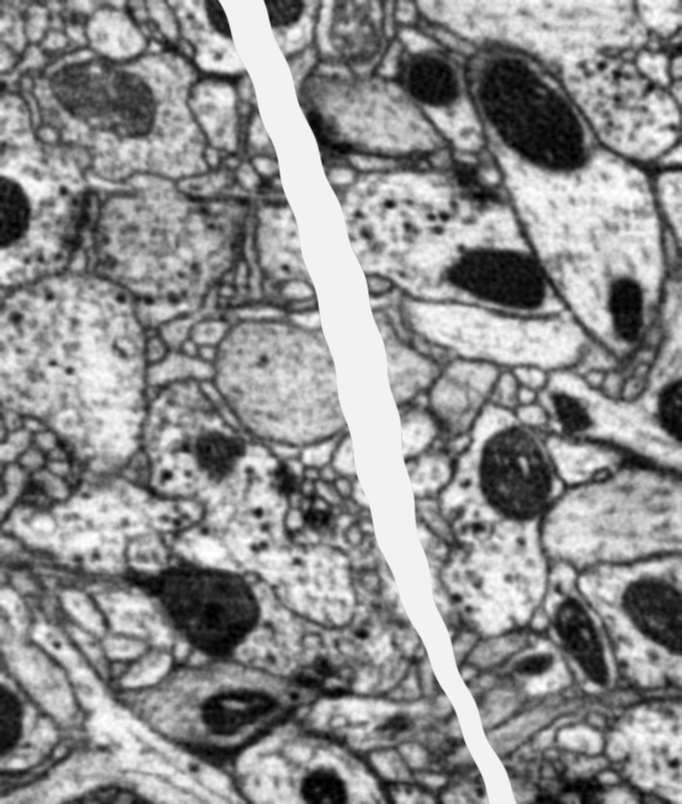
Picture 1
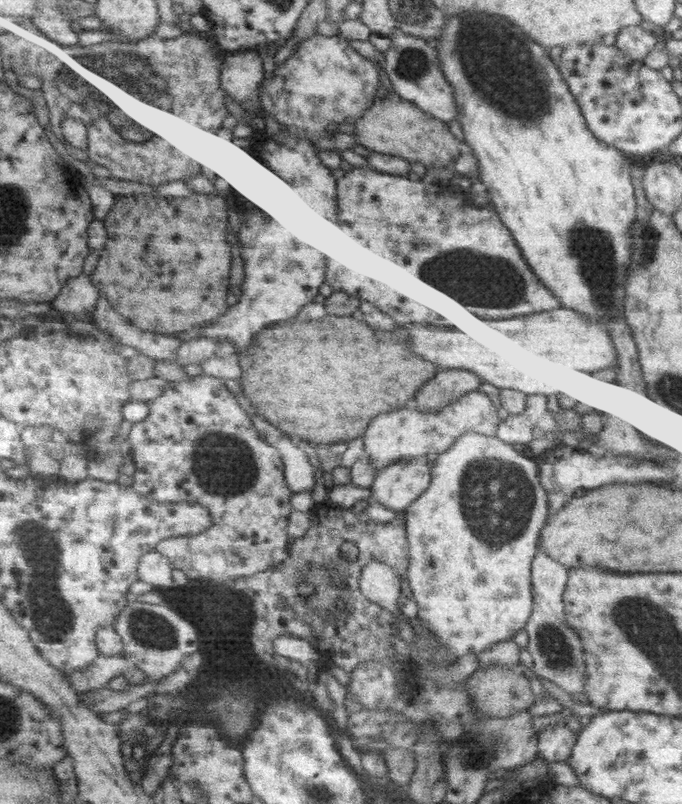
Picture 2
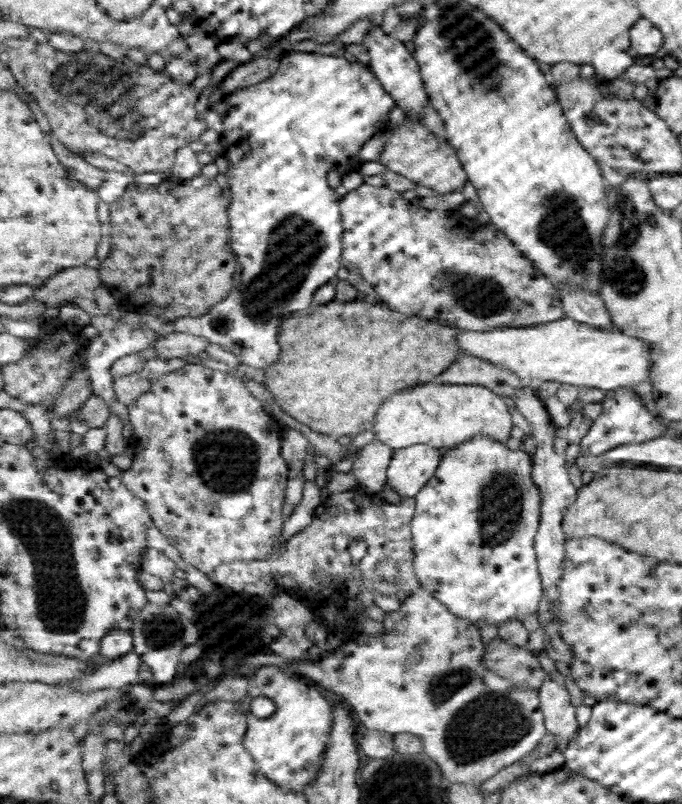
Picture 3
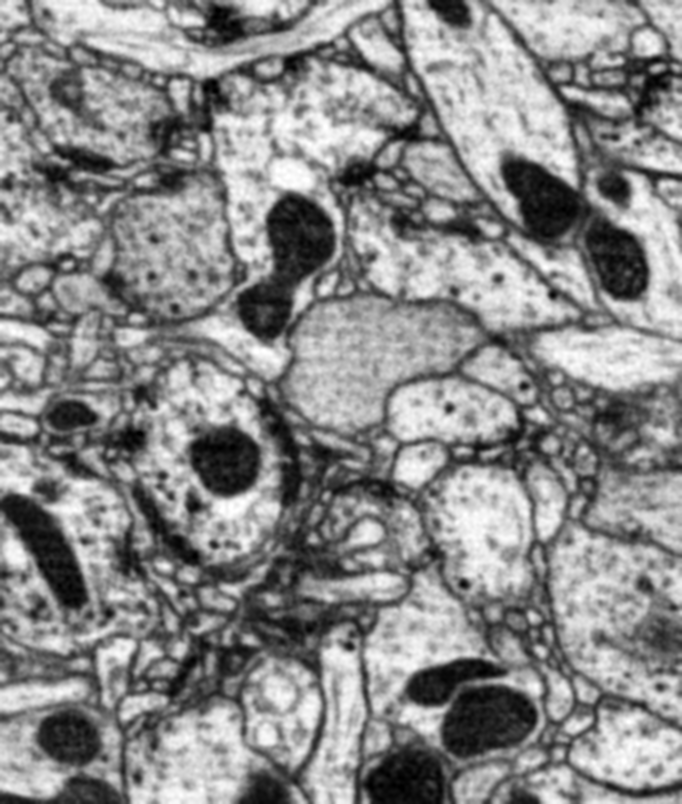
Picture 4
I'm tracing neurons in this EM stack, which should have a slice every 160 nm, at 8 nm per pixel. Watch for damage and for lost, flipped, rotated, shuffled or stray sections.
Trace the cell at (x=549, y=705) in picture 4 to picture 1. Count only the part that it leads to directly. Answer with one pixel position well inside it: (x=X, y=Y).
(x=582, y=738)

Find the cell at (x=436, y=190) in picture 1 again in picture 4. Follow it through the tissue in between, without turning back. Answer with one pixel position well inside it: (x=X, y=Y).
(x=430, y=263)

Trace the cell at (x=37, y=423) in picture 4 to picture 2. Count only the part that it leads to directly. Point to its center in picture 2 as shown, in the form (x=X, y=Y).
(x=4, y=440)

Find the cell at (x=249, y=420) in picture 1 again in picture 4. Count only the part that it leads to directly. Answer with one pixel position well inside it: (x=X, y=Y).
(x=351, y=353)

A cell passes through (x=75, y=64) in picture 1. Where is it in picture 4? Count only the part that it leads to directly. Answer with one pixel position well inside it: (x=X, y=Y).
(x=96, y=115)

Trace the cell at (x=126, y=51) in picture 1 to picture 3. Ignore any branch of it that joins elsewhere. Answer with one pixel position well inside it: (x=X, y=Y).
(x=125, y=1)

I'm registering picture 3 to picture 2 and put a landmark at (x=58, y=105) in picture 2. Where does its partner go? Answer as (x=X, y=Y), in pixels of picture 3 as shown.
(x=60, y=102)

